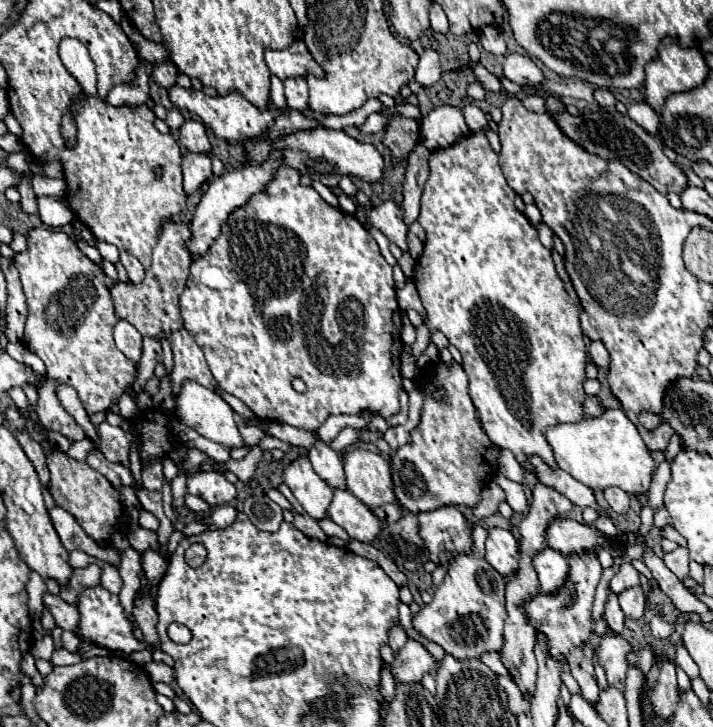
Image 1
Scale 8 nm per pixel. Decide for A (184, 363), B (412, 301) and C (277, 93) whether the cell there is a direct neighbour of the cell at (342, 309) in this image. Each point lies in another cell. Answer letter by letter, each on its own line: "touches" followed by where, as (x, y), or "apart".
A: touches (203, 356)
B: touches (397, 301)
C: apart

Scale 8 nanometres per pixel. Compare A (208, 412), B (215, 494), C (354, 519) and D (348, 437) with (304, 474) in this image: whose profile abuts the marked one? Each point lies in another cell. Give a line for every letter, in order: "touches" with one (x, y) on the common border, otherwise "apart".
A: apart
B: apart
C: touches (330, 502)
D: apart

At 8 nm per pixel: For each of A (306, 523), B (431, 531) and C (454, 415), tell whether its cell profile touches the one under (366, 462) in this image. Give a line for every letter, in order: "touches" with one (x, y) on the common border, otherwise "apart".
A: apart
B: apart
C: touches (392, 480)

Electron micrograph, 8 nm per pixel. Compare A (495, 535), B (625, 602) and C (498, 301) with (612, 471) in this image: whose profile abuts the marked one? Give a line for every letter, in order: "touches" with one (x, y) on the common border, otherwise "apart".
A: apart
B: apart
C: touches (550, 444)

